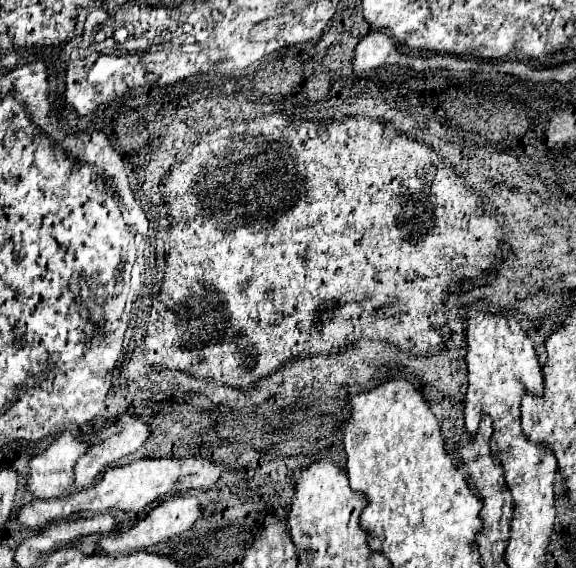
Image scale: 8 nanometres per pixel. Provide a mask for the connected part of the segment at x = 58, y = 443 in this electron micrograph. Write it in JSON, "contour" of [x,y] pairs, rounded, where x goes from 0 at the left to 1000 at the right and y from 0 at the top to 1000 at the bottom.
{"contour":[[[108,762],[90,783],[49,812],[45,864],[63,879],[104,875],[125,854],[125,826],[153,783],[139,780],[125,762]]]}

